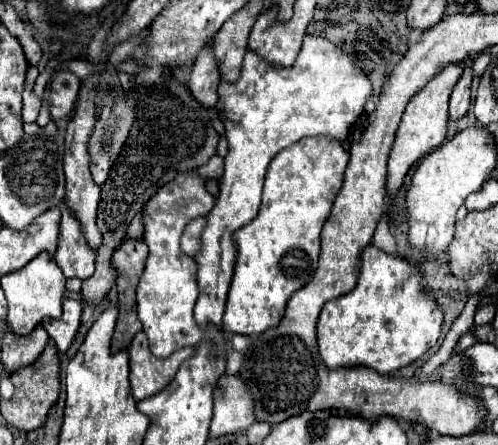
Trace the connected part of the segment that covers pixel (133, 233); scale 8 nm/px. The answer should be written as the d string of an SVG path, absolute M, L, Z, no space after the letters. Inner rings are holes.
M143 210L139 212L137 218L133 218L133 222L127 228L127 238L141 238L143 234Z

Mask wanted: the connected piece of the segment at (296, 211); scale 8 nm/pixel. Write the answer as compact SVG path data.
M323 136L303 138L271 160L257 218L233 232L237 258L223 314L227 332L253 336L277 326L289 296L313 278L321 254L321 228L343 186L347 162L343 144Z

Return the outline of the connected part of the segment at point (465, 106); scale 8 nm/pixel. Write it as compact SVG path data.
M465 62L465 72L451 92L451 100L449 100L449 120L451 122L463 118L465 112L469 110L469 102L471 102L469 88L471 88L471 80L473 80L469 66L471 66L471 62Z

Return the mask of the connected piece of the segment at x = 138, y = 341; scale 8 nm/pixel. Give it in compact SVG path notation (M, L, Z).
M139 332L129 346L129 362L131 362L131 392L137 400L145 400L169 386L175 378L179 366L195 354L193 348L181 348L169 358L161 360L151 354L147 336Z

